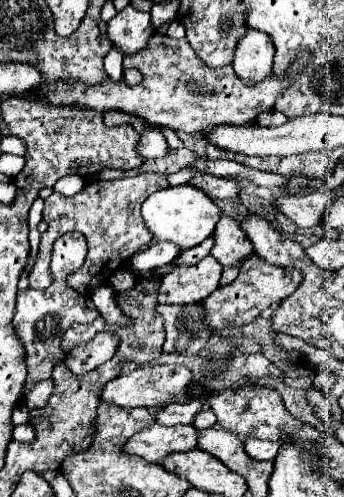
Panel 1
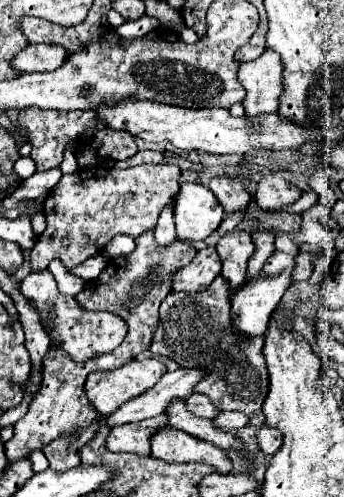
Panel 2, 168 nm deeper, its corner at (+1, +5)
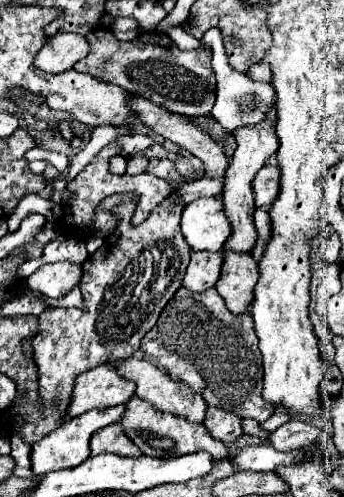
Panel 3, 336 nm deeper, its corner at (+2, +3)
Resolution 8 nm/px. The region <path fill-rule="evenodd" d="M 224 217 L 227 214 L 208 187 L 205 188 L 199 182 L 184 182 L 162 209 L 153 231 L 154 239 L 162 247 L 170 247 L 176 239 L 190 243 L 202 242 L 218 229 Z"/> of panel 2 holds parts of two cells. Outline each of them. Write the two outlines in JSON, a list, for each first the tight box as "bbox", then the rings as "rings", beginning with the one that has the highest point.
[{"bbox":[171,182,227,242],"rings":[[[184,182],[172,195],[171,209],[177,239],[202,242],[218,229],[227,214],[208,187]]]},{"bbox":[154,201,177,247],"rings":[[[171,201],[166,203],[154,228],[154,239],[162,247],[170,247],[177,239]]]}]

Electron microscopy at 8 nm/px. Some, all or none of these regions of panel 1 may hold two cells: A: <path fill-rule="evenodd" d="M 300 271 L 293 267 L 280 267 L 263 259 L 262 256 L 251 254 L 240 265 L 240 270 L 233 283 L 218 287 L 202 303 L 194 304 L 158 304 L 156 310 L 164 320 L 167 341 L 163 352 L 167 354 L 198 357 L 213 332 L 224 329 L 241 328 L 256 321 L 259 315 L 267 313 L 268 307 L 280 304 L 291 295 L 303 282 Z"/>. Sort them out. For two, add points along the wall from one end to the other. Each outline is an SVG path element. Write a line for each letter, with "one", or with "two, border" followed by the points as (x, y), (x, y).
A: two, border (202, 301), (203, 317), (208, 326), (214, 331)

